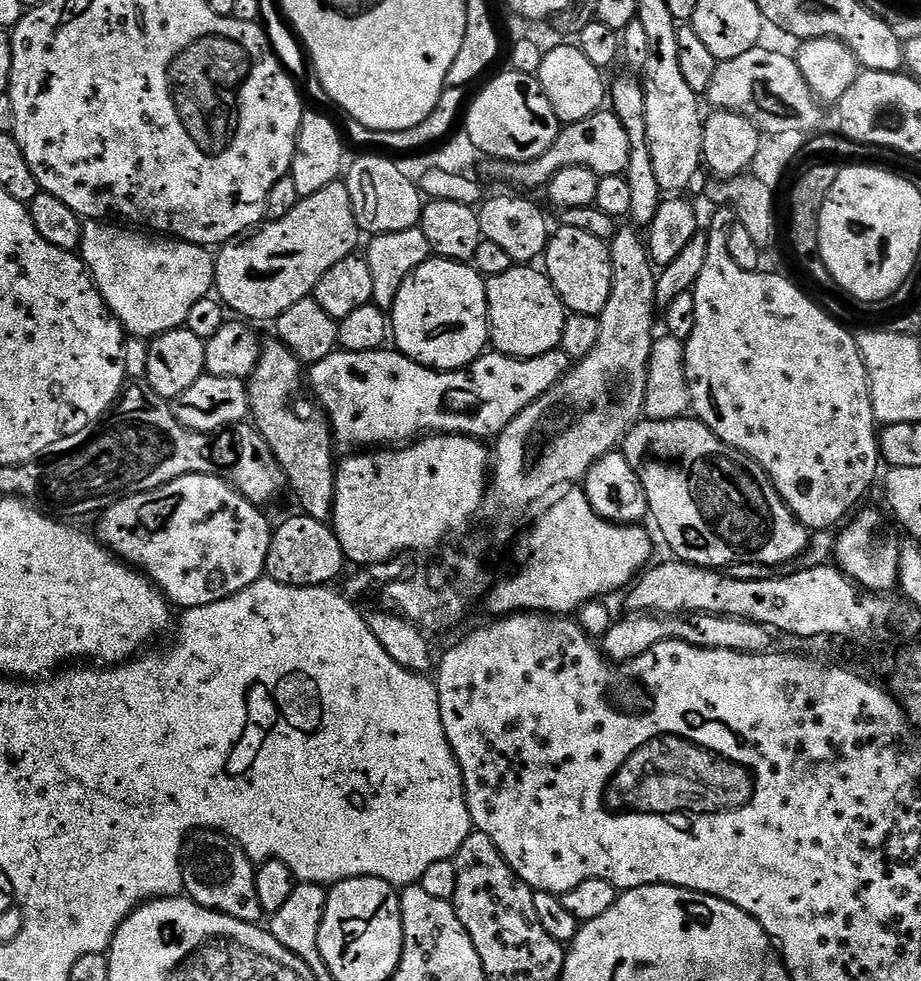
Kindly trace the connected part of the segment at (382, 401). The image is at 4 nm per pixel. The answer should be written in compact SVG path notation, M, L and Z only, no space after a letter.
M337 350L307 369L307 383L308 380L312 383L313 394L324 407L323 415L337 445L345 444L348 450L376 450L381 446L400 446L415 441L424 433L495 438L518 413L526 410L526 406L553 388L570 367L568 355L559 350L529 360L488 350L467 368L460 368L456 372L438 372L434 368L423 368L399 350L388 351Z

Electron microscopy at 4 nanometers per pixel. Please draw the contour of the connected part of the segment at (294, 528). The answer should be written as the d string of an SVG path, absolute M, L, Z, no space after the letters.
M303 514L275 525L264 567L267 579L295 588L319 588L331 585L346 565L346 557L335 531L325 521Z

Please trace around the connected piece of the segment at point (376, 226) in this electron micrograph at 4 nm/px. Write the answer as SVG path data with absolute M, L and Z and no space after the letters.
M360 154L346 168L346 183L350 190L350 202L354 206L354 218L361 233L369 237L394 234L398 230L410 230L420 223L426 203L417 181L412 180L395 164L395 159L384 154Z

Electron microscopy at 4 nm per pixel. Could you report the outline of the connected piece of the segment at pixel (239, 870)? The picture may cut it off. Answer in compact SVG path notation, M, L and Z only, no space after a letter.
M207 830L191 833L184 841L182 867L184 892L195 904L247 924L260 924L265 919L262 902L258 902L254 861L229 836Z

